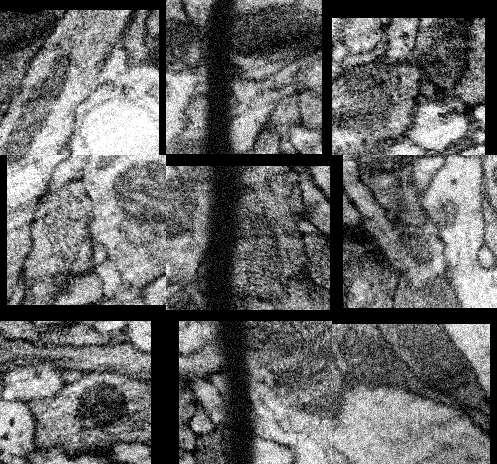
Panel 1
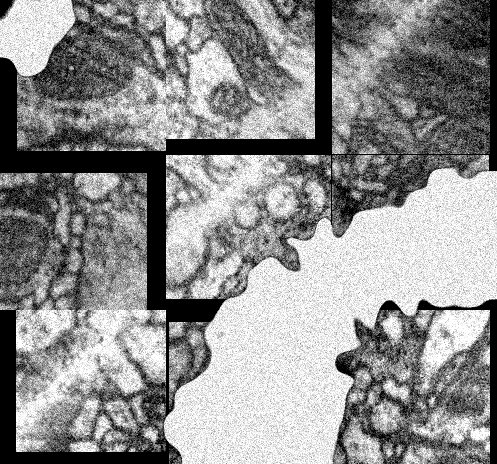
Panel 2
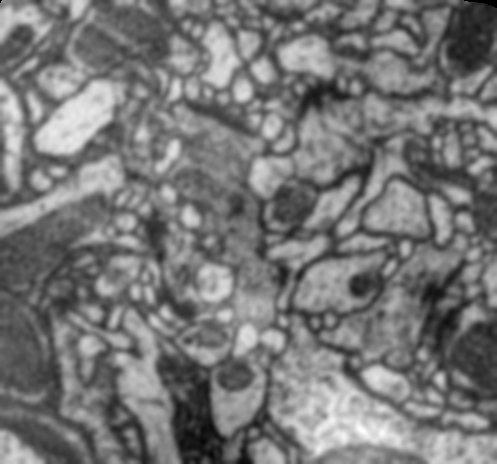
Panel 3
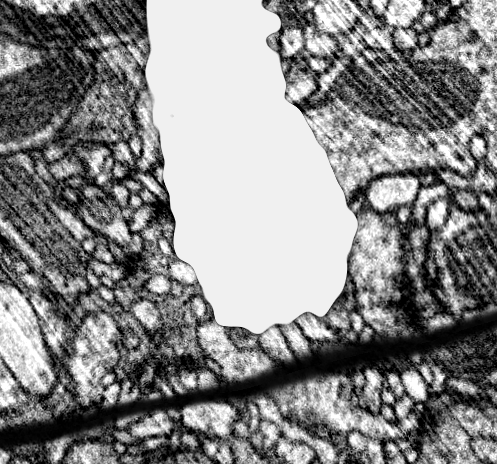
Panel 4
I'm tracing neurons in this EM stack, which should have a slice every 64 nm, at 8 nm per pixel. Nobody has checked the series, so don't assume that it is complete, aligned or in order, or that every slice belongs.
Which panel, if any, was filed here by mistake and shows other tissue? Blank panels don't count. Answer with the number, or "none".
1

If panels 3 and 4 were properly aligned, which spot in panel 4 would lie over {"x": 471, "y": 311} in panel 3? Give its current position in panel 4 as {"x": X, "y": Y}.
{"x": 450, "y": 300}

